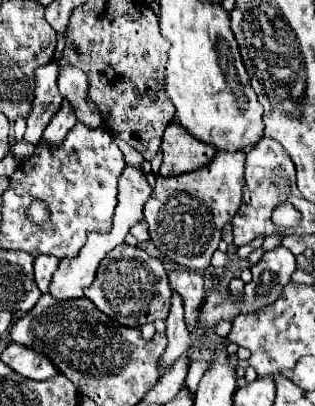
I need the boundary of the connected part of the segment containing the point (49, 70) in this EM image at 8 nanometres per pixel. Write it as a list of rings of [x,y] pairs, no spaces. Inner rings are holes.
[[[47,63],[35,71],[35,101],[33,111],[27,117],[27,131],[25,131],[25,141],[33,145],[41,141],[47,123],[63,103],[63,97],[59,95],[57,89],[57,77],[59,77],[57,63]]]

